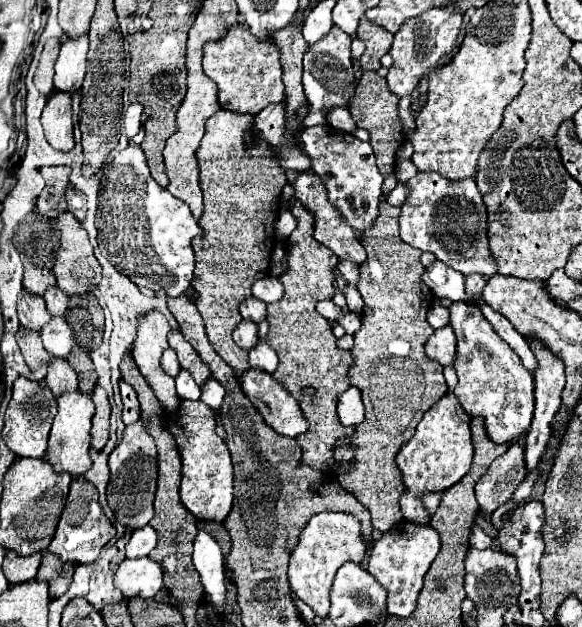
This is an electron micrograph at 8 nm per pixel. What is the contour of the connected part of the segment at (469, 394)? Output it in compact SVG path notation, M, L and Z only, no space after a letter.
M455 302L451 304L451 328L457 336L457 354L453 368L457 370L459 384L453 394L459 398L463 410L471 418L483 418L487 436L495 444L517 442L521 436L527 436L531 430L533 418L533 380L531 372L523 368L519 356L511 352L509 344L499 340L495 330L479 316L479 310L473 304Z

